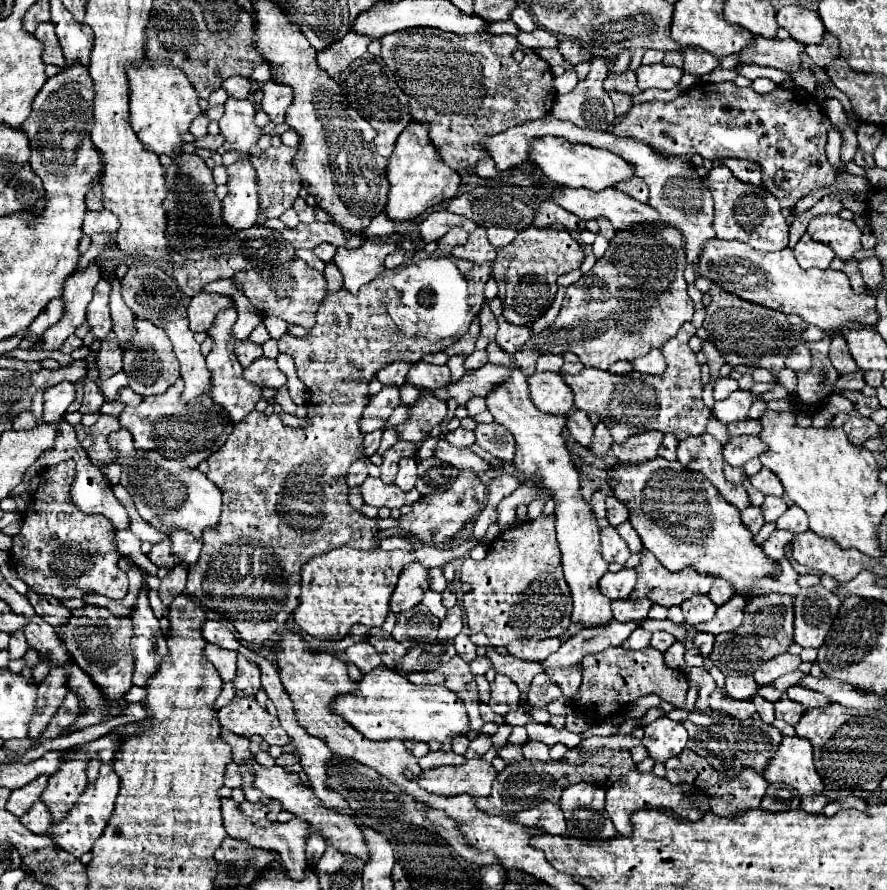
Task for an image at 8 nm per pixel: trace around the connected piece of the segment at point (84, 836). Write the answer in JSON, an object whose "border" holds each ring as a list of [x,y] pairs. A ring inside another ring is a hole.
{"border":[[[102,765],[98,781],[86,785],[86,791],[78,797],[78,803],[66,813],[64,825],[50,825],[46,829],[46,835],[50,835],[56,845],[68,853],[72,853],[76,859],[80,859],[84,853],[92,849],[92,843],[102,835],[102,829],[106,827],[106,821],[110,819],[110,813],[114,811],[114,801],[118,795],[118,775],[110,765]]]}

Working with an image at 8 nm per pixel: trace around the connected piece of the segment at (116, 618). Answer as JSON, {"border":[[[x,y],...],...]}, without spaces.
{"border":[[[86,605],[82,609],[72,609],[66,625],[58,629],[64,647],[78,667],[90,675],[94,685],[102,691],[108,705],[114,705],[132,687],[134,657],[130,649],[132,639],[132,619],[128,615],[114,615],[104,607]]]}

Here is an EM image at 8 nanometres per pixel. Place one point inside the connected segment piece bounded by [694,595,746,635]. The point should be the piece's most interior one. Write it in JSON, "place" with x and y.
{"place":[729,616]}

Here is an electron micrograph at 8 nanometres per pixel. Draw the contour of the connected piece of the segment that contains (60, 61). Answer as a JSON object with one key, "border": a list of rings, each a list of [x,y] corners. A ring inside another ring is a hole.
{"border":[[[42,31],[42,33],[44,33],[44,35],[42,35],[42,41],[46,41],[46,43],[44,43],[44,53],[42,53],[44,63],[64,67],[64,65],[66,65],[66,59],[64,59],[62,49],[60,49],[60,45],[58,45],[58,37],[56,37],[56,33],[54,33],[54,31],[52,31],[52,33]]]}

